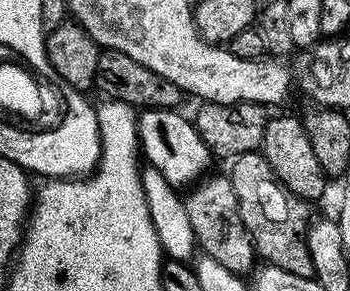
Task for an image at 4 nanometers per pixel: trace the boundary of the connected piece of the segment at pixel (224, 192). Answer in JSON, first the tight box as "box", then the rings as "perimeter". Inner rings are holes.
{"box":[184,176,259,275],"perimeter":[[[206,176],[196,182],[188,190],[189,197],[187,193],[184,198],[187,219],[191,219],[191,231],[195,231],[195,239],[200,252],[204,256],[216,259],[219,267],[227,267],[227,271],[238,275],[252,274],[258,264],[259,254],[257,248],[253,246],[253,236],[247,231],[241,218],[235,187],[229,181],[228,176],[213,176]]]}

